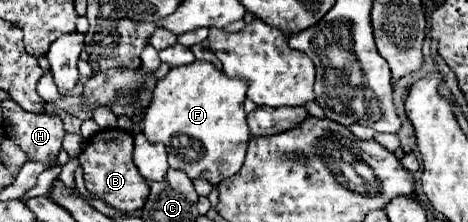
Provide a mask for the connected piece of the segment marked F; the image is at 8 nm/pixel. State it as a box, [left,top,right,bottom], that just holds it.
[144,62,250,186]

